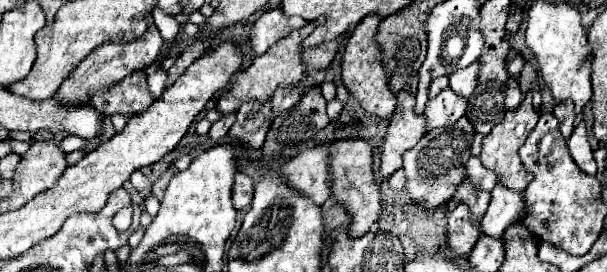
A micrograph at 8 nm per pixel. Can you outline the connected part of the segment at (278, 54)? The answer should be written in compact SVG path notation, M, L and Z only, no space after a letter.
M322 16L318 22L313 21L306 24L304 28L300 28L300 30L294 30L292 34L288 34L286 38L282 38L282 40L278 40L274 46L270 46L266 54L254 58L254 62L252 62L246 70L235 74L235 81L232 88L224 93L224 96L219 98L218 104L216 104L216 110L220 112L220 116L226 116L226 114L236 112L236 110L240 108L240 104L248 102L248 100L266 102L266 100L274 94L276 88L292 88L292 86L296 86L296 84L300 82L302 74L304 74L304 70L302 70L304 66L302 66L302 58L300 58L300 48L298 48L298 44L300 44L306 36L310 36L310 32L314 30L314 26L322 25L324 22L325 18Z

